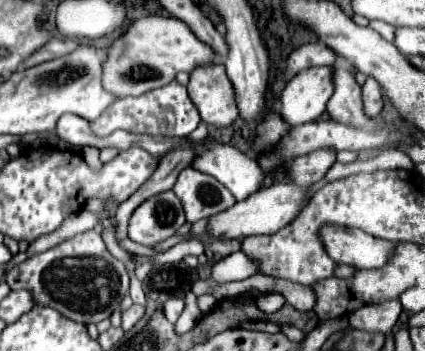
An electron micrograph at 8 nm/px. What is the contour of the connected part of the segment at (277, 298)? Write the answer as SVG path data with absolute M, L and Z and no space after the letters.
M262 295L262 297L256 297L256 307L262 311L262 313L276 313L282 305L284 305L284 297L282 295Z

